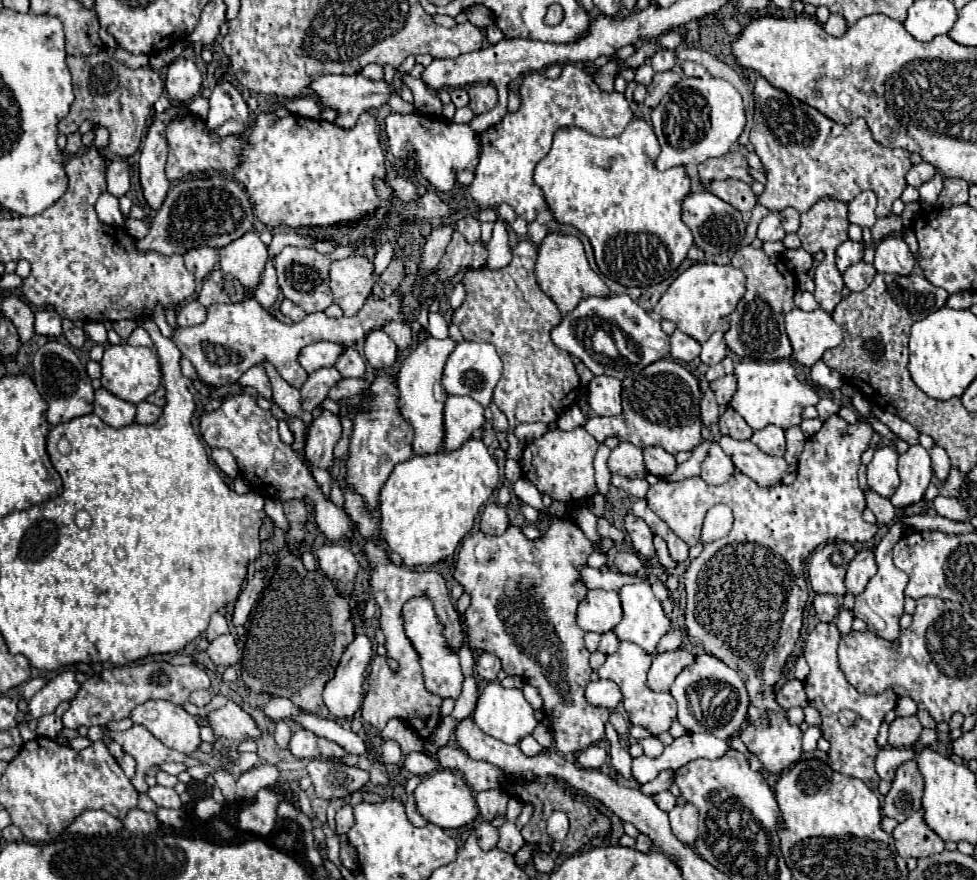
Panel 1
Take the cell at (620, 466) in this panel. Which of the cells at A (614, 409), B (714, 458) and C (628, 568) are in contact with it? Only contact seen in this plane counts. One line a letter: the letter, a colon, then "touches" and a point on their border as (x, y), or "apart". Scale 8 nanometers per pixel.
A: apart
B: apart
C: apart

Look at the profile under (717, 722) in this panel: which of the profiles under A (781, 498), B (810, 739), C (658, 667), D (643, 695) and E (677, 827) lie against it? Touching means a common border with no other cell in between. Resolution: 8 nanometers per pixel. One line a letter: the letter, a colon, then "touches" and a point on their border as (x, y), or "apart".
A: touches (738, 676)
B: apart
C: touches (680, 672)
D: touches (675, 703)
E: apart

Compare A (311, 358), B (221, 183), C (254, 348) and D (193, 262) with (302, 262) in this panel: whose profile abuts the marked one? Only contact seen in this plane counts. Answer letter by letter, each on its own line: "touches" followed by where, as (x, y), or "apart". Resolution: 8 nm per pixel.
A: apart
B: apart
C: touches (315, 312)
D: apart

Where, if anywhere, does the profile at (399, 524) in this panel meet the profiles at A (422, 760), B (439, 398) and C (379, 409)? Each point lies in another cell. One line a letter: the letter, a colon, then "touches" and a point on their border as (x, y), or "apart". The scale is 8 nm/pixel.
A: apart
B: touches (429, 455)
C: touches (388, 477)

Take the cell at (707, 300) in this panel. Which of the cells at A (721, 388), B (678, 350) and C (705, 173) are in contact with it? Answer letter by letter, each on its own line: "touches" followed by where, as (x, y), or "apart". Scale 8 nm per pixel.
A: apart
B: touches (689, 335)
C: apart

